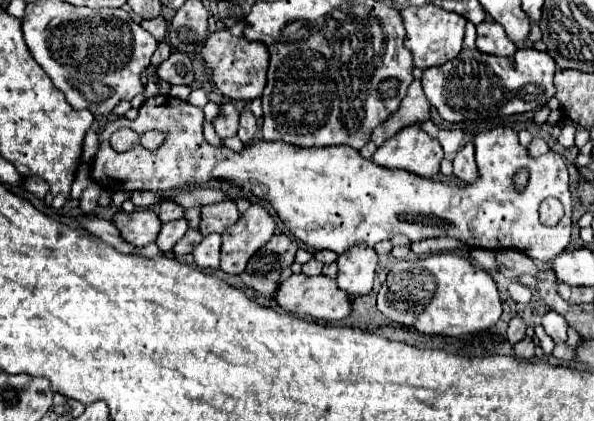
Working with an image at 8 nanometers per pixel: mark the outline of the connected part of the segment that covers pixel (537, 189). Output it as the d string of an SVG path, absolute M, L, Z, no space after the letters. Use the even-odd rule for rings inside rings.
M166 94L148 98L140 106L136 120L118 118L108 122L98 136L100 150L94 156L92 180L108 192L164 192L186 184L204 184L210 178L228 180L254 194L258 200L270 202L300 244L312 250L334 250L336 254L342 254L354 244L364 242L374 246L396 234L404 234L412 242L450 236L470 248L514 248L534 260L552 262L570 242L572 200L564 158L552 150L532 158L518 142L518 134L512 128L492 128L476 134L473 143L480 170L478 182L454 186L426 180L406 170L378 166L372 160L362 158L360 152L350 146L302 148L286 142L254 140L252 144L244 144L240 152L224 146L218 148L204 140L203 123L203 110L184 100ZM190 108L194 108L194 112L188 112ZM122 126L132 128L138 134L160 130L166 132L168 138L154 152L134 146L120 154L110 148L108 138ZM522 166L530 166L530 184L524 192L516 192L512 176ZM548 196L558 198L564 206L564 216L556 226L544 226L538 220L538 206Z

